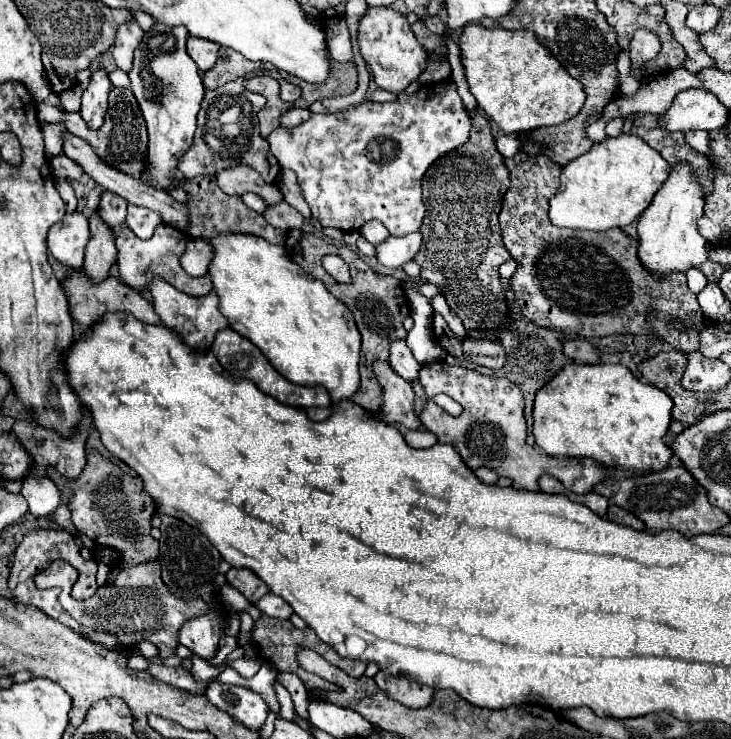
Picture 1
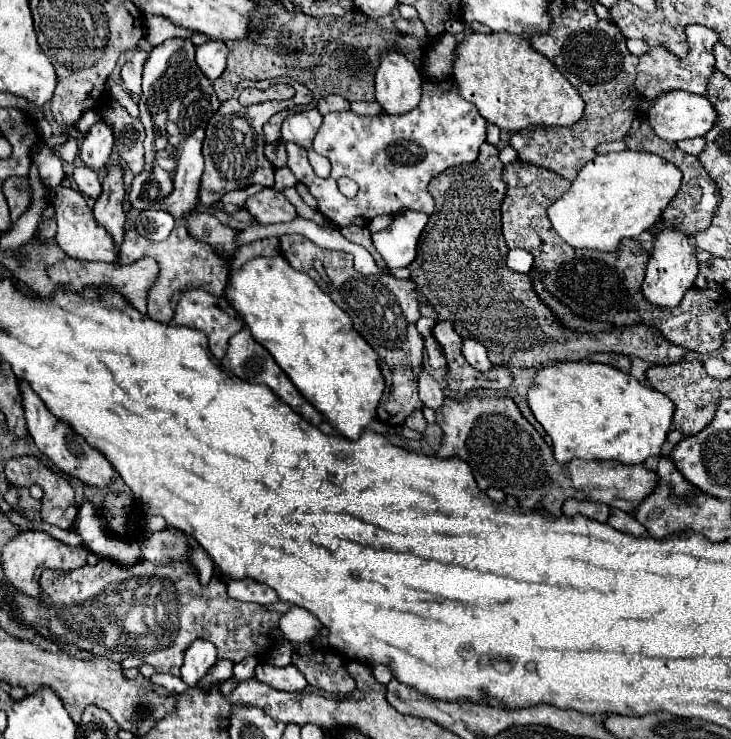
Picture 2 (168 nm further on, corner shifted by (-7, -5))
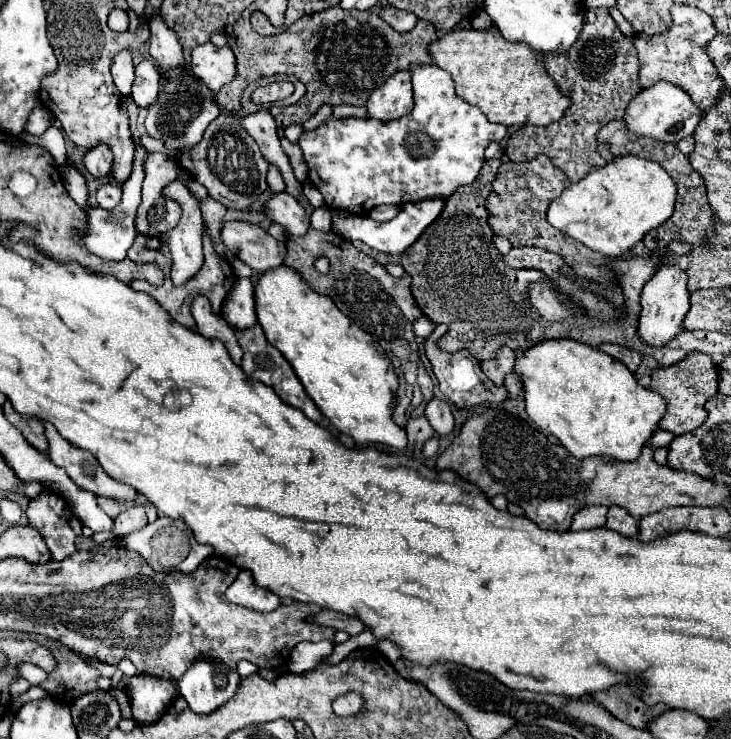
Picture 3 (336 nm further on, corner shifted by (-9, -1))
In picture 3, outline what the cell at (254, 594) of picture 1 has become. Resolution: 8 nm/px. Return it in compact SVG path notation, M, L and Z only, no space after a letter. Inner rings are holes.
M241 570L235 578L235 582L227 588L227 600L257 612L271 612L275 610L281 600L277 594L273 594L267 588L259 588L251 576L249 570Z

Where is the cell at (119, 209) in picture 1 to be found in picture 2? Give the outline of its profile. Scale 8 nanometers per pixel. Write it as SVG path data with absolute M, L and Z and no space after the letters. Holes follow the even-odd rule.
M169 38L149 52L143 66L143 92L139 96L141 122L145 126L145 168L135 176L129 192L131 208L135 210L165 210L181 222L183 214L197 206L199 178L203 174L201 144L205 138L207 120L217 112L219 100L209 78L195 64L195 44L191 38ZM155 140L177 140L177 168L173 170L173 190L165 194L155 180Z

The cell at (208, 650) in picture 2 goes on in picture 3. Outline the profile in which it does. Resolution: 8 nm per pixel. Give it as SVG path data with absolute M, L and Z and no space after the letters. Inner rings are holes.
M201 660L199 664L193 664L191 670L187 670L187 674L177 682L179 686L179 694L187 700L189 708L195 714L211 714L217 708L221 708L223 704L227 704L241 682L241 676L237 672L229 672L229 684L225 690L215 690L213 682L213 666L207 660Z

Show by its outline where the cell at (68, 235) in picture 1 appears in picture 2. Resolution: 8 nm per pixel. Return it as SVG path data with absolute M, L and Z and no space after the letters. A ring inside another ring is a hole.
M57 186L53 190L51 206L55 208L55 216L57 216L57 224L59 224L55 242L67 256L77 258L77 260L101 260L101 262L117 260L117 254L119 254L117 246L113 246L113 240L109 238L109 234L105 234L105 228L97 226L97 220L93 218L91 208L87 206L85 198L77 190Z

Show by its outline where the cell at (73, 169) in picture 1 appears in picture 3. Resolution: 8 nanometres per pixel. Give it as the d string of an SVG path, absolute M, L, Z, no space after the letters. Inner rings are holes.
M103 184L97 190L97 206L103 210L113 210L121 202L121 194L123 194L121 186Z

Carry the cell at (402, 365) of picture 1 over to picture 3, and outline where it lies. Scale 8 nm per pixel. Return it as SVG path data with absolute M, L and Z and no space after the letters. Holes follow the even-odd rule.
M433 398L427 404L425 416L427 416L429 424L435 428L437 434L441 434L441 436L451 434L451 430L453 430L453 414L451 414L451 408L449 408L447 402Z

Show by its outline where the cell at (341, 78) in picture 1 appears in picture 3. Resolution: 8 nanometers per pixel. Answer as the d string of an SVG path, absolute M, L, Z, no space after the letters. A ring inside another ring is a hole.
M247 8L241 18L233 24L231 34L227 36L233 54L237 56L237 78L231 86L225 86L217 94L217 102L227 110L241 110L241 92L247 88L247 82L259 80L263 76L275 74L293 74L297 76L307 92L301 98L301 104L271 108L271 116L275 118L279 128L287 128L291 124L303 124L323 104L339 106L365 106L371 92L383 84L383 78L391 78L399 70L407 70L411 62L431 64L431 54L427 50L429 42L437 40L435 26L425 20L417 20L411 32L393 30L381 16L371 10L341 10L329 8L319 14L307 14L307 18L299 18L291 28L275 36L255 34ZM247 14L247 18L243 18ZM329 26L329 28L327 28ZM333 26L333 28L331 28Z

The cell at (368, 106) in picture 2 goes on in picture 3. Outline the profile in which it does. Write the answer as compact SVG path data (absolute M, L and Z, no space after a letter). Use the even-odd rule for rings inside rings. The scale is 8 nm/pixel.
M337 106L333 110L333 116L335 118L367 118L367 110L357 106Z

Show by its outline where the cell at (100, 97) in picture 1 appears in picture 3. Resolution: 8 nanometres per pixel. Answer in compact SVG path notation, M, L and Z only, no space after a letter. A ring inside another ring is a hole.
M97 146L97 148L91 148L89 152L85 152L83 164L89 170L89 174L101 178L111 172L113 154L111 154L111 150L107 150L107 146Z

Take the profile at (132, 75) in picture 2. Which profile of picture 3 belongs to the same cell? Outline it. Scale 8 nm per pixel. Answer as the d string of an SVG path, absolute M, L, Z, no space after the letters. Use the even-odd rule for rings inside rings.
M145 58L135 66L135 76L137 78L133 82L131 96L141 110L147 110L157 102L159 84L161 84L159 72L155 70L155 64L151 62L151 58Z

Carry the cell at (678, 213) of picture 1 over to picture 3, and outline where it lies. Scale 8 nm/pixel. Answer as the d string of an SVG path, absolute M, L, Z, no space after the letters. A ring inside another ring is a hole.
M673 264L661 266L655 276L643 286L641 292L641 312L639 312L639 322L637 322L637 336L653 346L653 348L661 348L665 346L669 340L673 340L675 336L679 336L685 328L683 328L683 318L689 310L689 292L687 292L687 280L683 270L679 270Z

